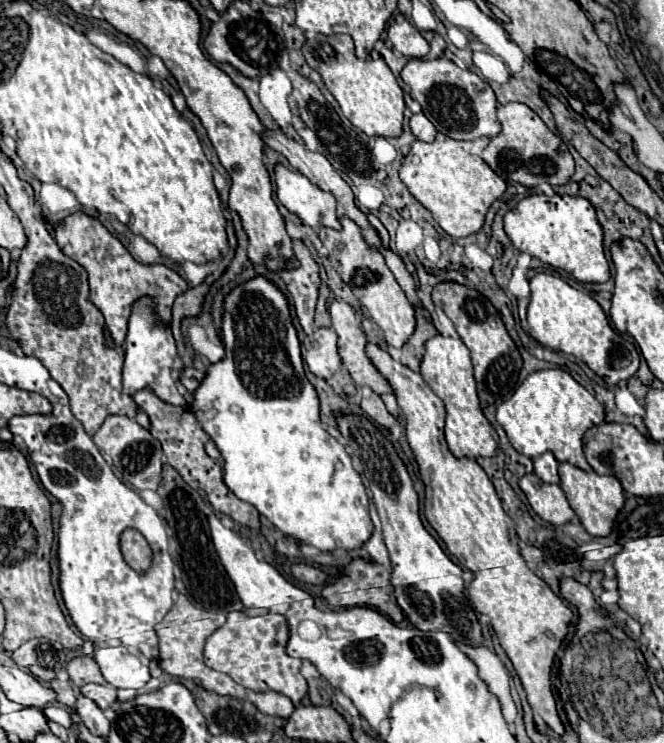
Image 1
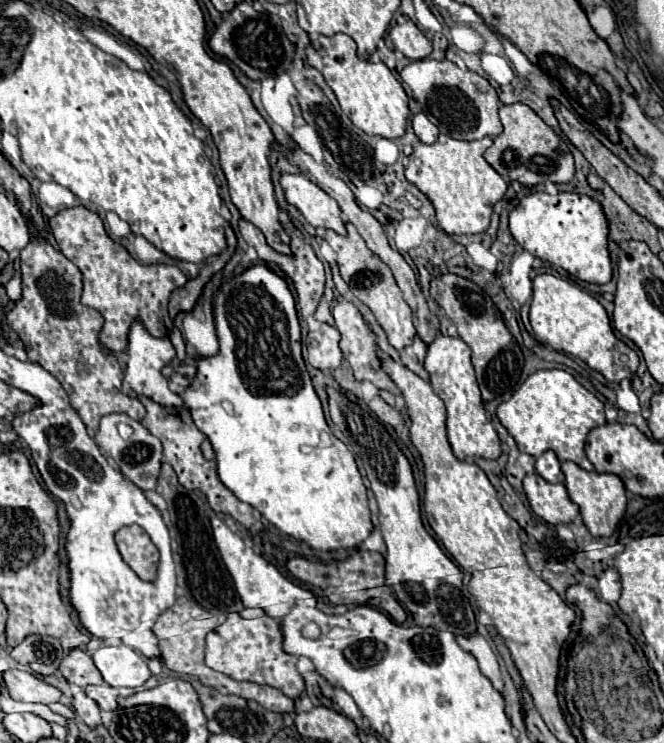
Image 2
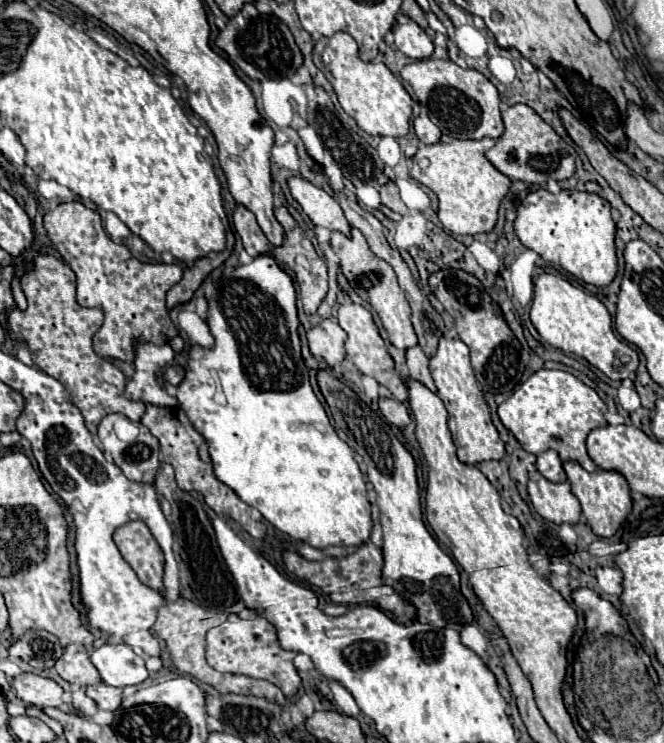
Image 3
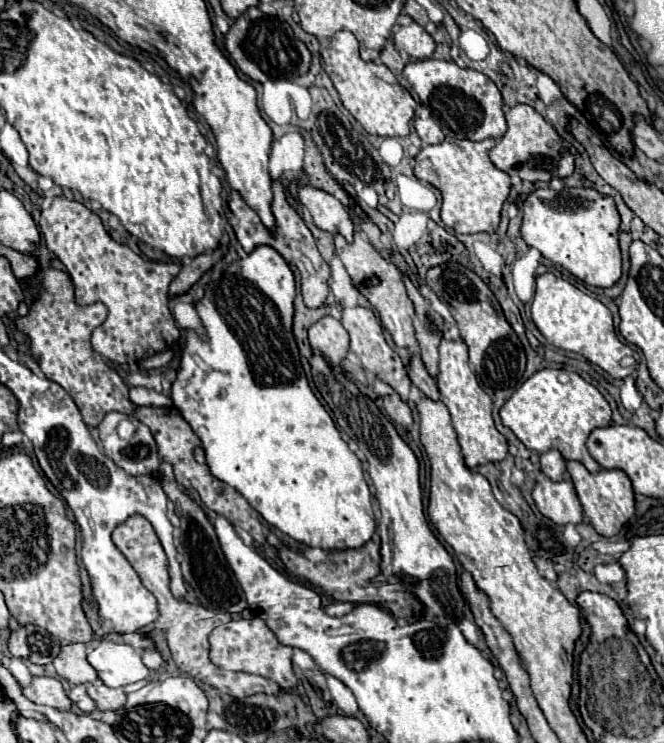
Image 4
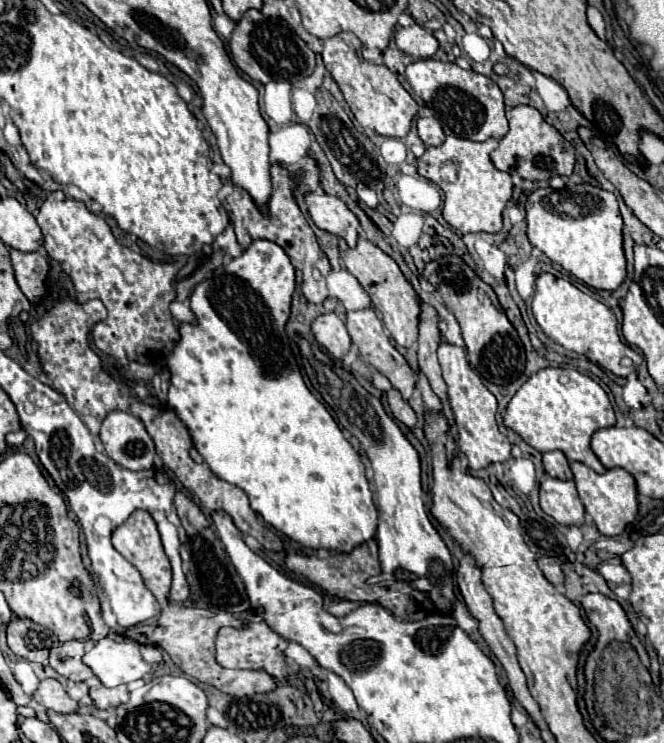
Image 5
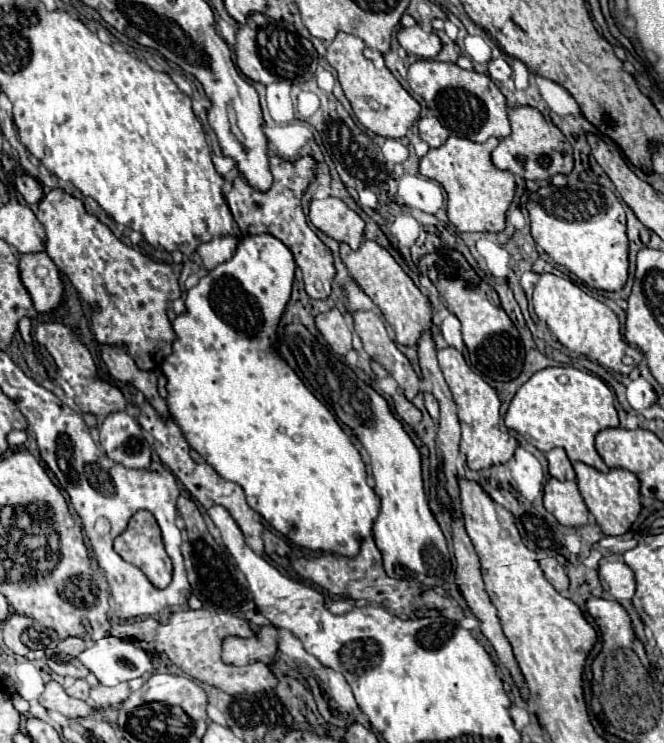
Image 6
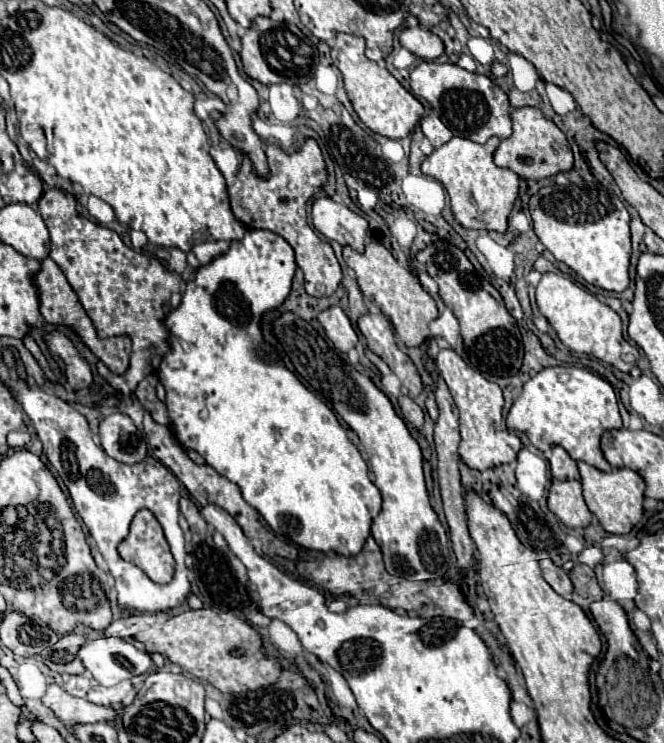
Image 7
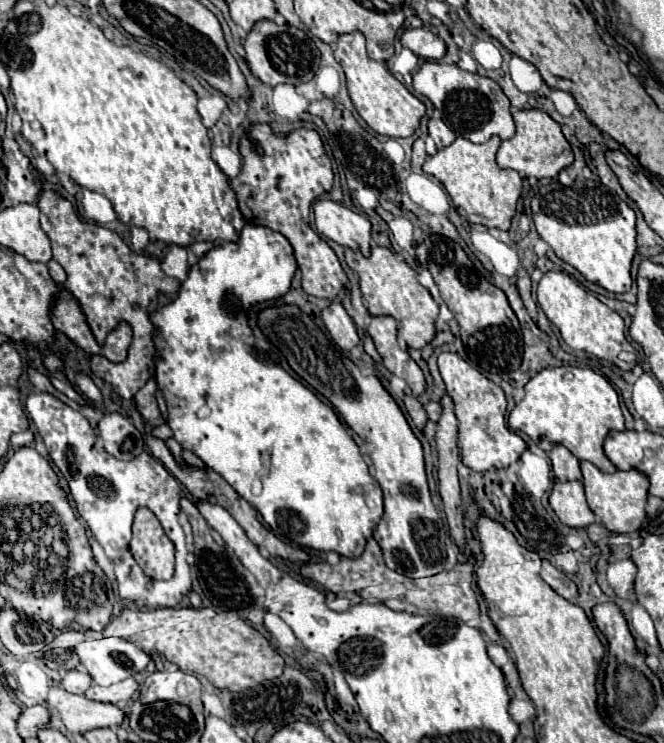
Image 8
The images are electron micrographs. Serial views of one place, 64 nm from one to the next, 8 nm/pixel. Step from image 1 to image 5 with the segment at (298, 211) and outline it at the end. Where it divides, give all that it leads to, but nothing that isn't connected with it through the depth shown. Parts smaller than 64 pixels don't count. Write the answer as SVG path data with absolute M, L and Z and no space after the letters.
M310 192L304 196L304 200L308 204L308 212L310 212L312 222L320 230L326 230L334 236L344 238L350 248L356 246L360 222L340 198L330 196L330 194L320 196L320 194Z

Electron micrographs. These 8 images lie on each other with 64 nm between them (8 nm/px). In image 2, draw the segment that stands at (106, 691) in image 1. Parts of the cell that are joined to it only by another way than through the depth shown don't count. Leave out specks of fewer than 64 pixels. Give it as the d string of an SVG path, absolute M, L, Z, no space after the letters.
M108 684L86 686L86 694L100 706L100 710L114 710L118 706L118 690Z

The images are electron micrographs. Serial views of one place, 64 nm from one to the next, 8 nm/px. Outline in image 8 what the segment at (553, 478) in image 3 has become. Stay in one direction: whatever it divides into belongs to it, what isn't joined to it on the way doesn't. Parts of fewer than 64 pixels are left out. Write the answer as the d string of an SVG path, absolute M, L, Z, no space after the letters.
M554 446L550 452L550 462L552 462L552 470L554 476L560 482L566 480L582 480L582 472L580 472L580 462L572 456L570 450L566 450L564 446Z

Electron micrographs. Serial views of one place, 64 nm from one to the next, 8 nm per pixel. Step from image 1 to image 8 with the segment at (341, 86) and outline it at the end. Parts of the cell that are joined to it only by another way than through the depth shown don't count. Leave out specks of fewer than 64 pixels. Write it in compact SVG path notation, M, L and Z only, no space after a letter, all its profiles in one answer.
M360 32L340 34L336 42L334 58L346 74L346 86L348 86L354 108L374 132L390 136L390 138L414 136L414 132L420 128L422 116L426 114L424 104L400 80L396 80L384 64L368 58L366 38Z

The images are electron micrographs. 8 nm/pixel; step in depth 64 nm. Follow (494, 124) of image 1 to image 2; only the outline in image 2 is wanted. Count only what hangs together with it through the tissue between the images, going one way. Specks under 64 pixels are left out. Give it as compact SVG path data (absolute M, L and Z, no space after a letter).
M416 60L404 66L402 80L412 88L412 98L422 104L422 112L440 130L456 140L480 140L484 136L496 138L502 132L498 118L498 94L490 82L472 70L460 70L450 60Z

